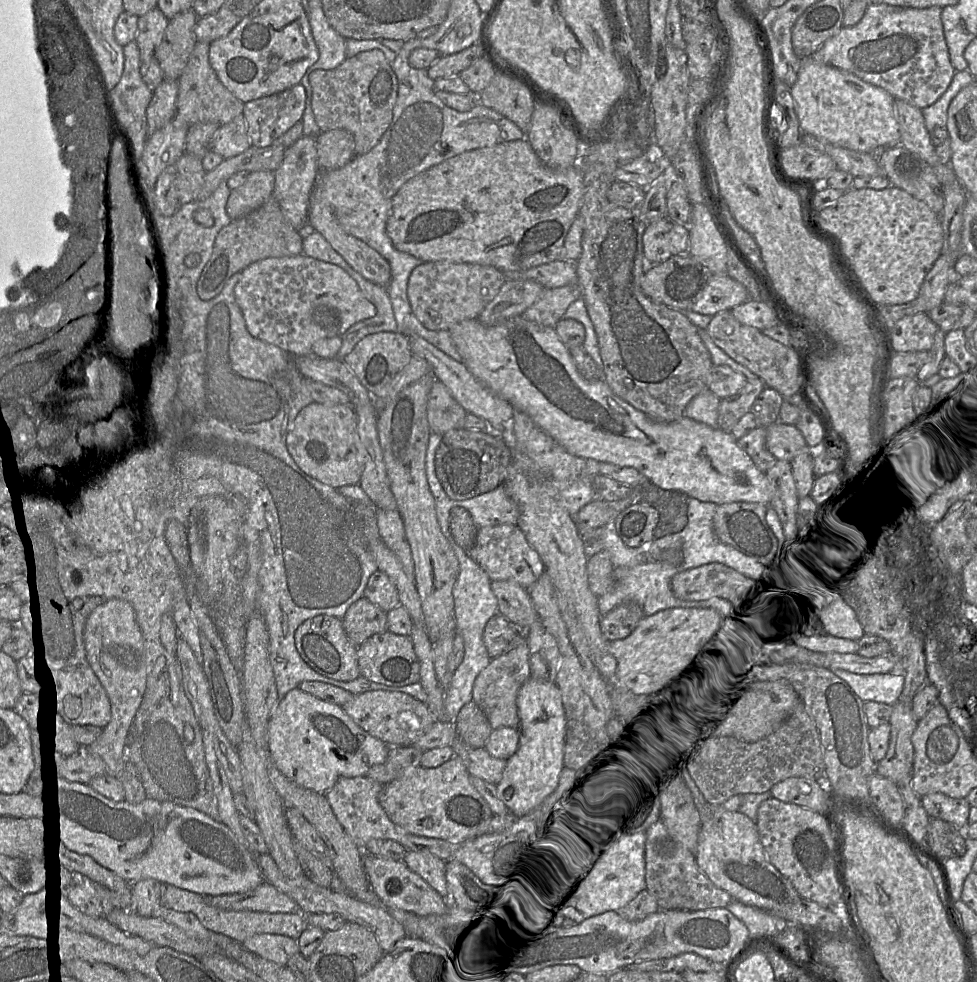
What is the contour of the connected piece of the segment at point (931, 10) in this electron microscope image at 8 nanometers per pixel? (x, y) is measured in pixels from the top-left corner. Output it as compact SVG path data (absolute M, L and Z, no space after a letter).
M870 3L856 25L842 26L836 35L829 38L811 56L818 62L851 73L869 84L884 89L894 99L904 100L922 110L942 96L956 73L949 59L941 12L942 8L938 6L915 9Z

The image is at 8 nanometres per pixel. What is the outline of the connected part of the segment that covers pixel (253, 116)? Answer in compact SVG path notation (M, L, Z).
M301 83L282 92L244 103L243 115L251 145L267 147L302 120L306 91Z

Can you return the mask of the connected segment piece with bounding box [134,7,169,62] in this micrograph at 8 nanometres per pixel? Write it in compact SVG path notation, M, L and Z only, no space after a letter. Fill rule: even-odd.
M158 7L138 17L138 32L134 40L140 51L141 62L148 61L155 55L168 21L169 19Z

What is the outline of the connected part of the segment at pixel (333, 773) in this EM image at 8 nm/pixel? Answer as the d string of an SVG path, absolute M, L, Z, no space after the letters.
M299 688L279 699L268 723L268 750L274 765L296 785L326 794L340 778L366 776L375 765L386 761L391 747L371 736L347 715L339 705L328 703Z

